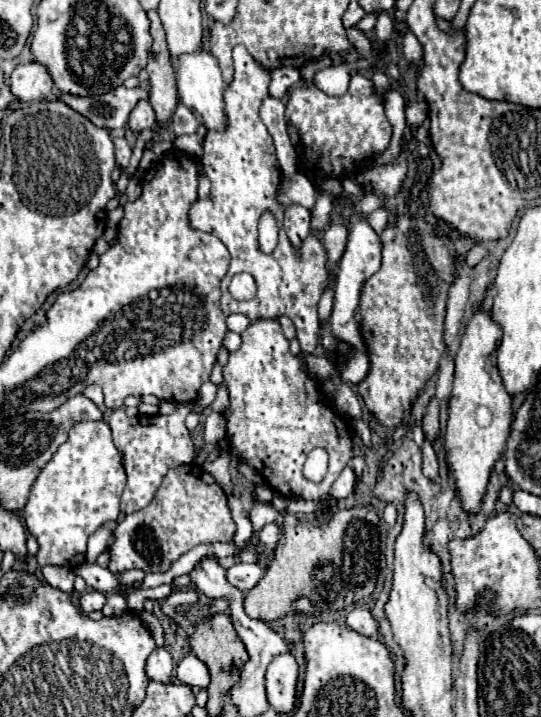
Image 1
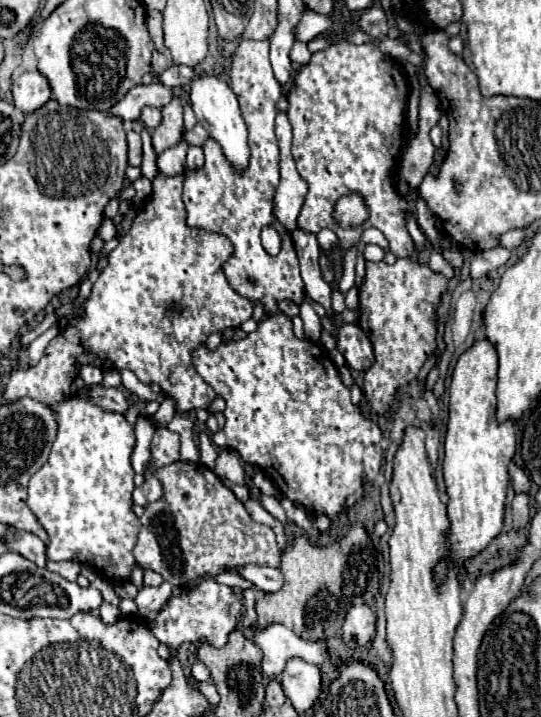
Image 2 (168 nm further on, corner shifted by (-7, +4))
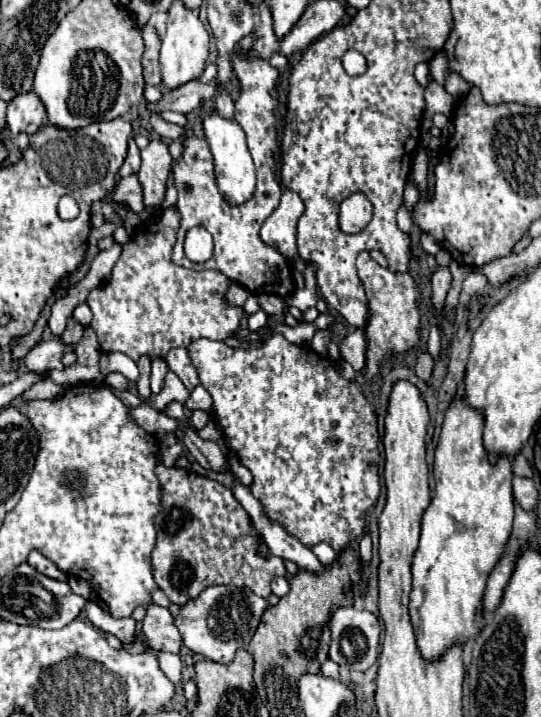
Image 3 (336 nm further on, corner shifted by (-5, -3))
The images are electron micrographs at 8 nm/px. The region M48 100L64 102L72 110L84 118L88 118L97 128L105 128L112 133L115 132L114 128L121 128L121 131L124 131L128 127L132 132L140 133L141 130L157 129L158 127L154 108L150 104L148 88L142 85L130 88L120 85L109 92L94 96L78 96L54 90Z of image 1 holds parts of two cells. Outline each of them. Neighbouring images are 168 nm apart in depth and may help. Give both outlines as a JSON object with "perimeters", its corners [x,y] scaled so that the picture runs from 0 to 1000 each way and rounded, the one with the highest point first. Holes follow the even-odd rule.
{"perimeters":[[[[222,119],[174,134],[144,134],[100,126],[89,139],[118,142],[133,153],[163,165],[179,179],[194,179],[211,185],[211,179],[224,179],[224,183],[233,180],[240,156],[264,138],[275,138],[270,120],[237,123]]],[[[264,138],[251,144],[251,149],[238,159],[233,177],[253,185],[261,181],[290,180],[288,159],[277,145],[277,138]]]]}

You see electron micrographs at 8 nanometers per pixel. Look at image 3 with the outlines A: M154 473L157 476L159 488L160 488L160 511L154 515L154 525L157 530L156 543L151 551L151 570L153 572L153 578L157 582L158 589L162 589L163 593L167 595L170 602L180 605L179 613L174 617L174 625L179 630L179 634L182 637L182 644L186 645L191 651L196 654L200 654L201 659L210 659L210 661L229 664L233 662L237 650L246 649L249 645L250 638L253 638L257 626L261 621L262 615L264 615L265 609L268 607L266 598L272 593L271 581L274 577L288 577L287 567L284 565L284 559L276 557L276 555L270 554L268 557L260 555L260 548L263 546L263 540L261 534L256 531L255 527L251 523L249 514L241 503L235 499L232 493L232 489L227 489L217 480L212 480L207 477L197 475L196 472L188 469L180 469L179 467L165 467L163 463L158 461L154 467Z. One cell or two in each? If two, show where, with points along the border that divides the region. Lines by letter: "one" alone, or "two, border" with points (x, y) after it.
A: two, border (265, 598), (246, 587), (209, 584), (195, 598), (181, 606)

